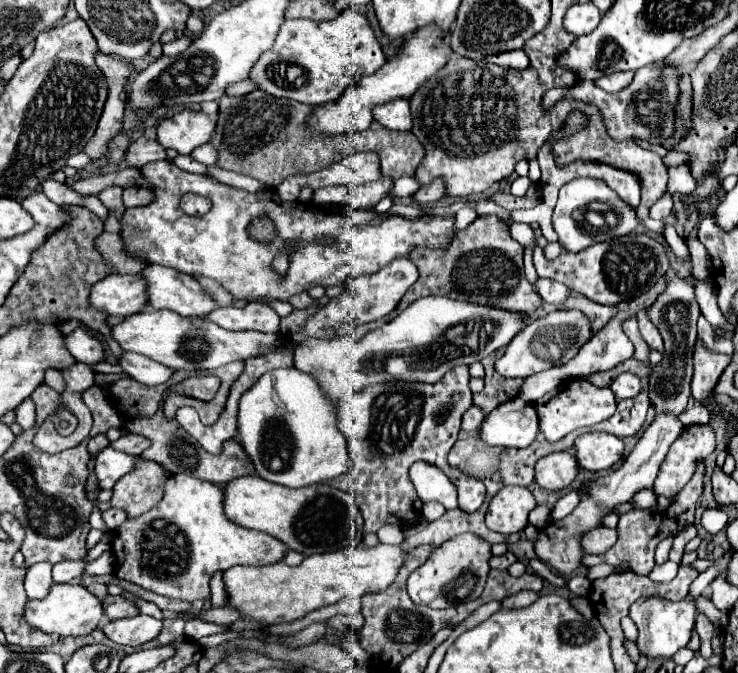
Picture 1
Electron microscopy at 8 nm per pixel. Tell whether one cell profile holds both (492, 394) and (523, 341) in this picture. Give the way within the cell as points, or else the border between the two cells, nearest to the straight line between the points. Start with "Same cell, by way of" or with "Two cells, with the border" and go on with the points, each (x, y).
Two cells, with the border (505, 347), (505, 354), (495, 363), (496, 372), (504, 376), (504, 378), (524, 379)

